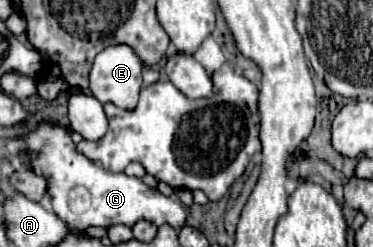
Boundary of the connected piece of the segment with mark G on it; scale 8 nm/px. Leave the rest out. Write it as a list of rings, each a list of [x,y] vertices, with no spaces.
[[[40,122],[34,130],[20,136],[24,140],[24,156],[30,160],[30,170],[44,176],[48,182],[48,194],[52,198],[52,212],[64,220],[72,230],[84,230],[88,226],[110,228],[116,224],[134,226],[138,220],[150,220],[156,226],[170,224],[174,228],[184,226],[186,208],[180,202],[160,194],[156,188],[146,186],[140,178],[126,176],[124,172],[110,172],[98,162],[88,160],[76,150],[66,128],[52,122]]]

